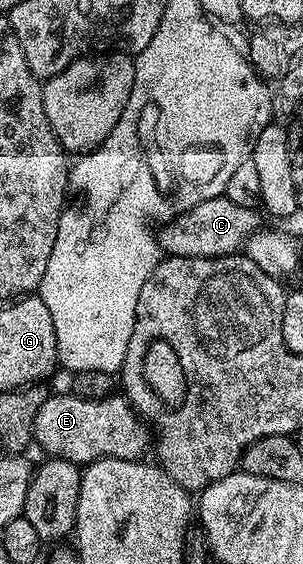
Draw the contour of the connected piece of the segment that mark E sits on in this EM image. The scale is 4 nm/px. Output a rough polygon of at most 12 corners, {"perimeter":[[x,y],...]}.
{"perimeter":[[67,391],[36,411],[47,458],[145,458],[152,433],[125,396]]}

